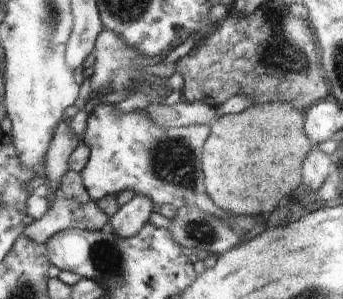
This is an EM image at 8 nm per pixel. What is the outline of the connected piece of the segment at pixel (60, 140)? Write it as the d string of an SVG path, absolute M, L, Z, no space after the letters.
M66 120L58 124L45 155L47 186L52 193L59 192L60 178L69 170L70 155L82 143L83 140L77 137L74 129L68 122L66 123Z

